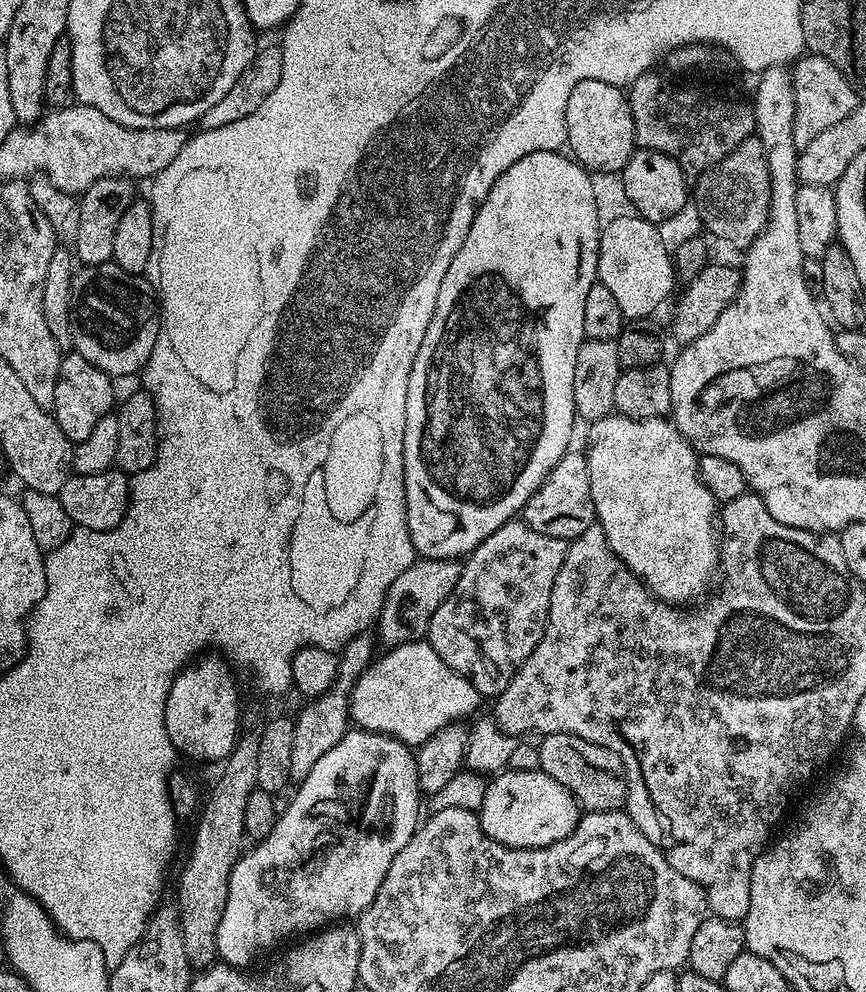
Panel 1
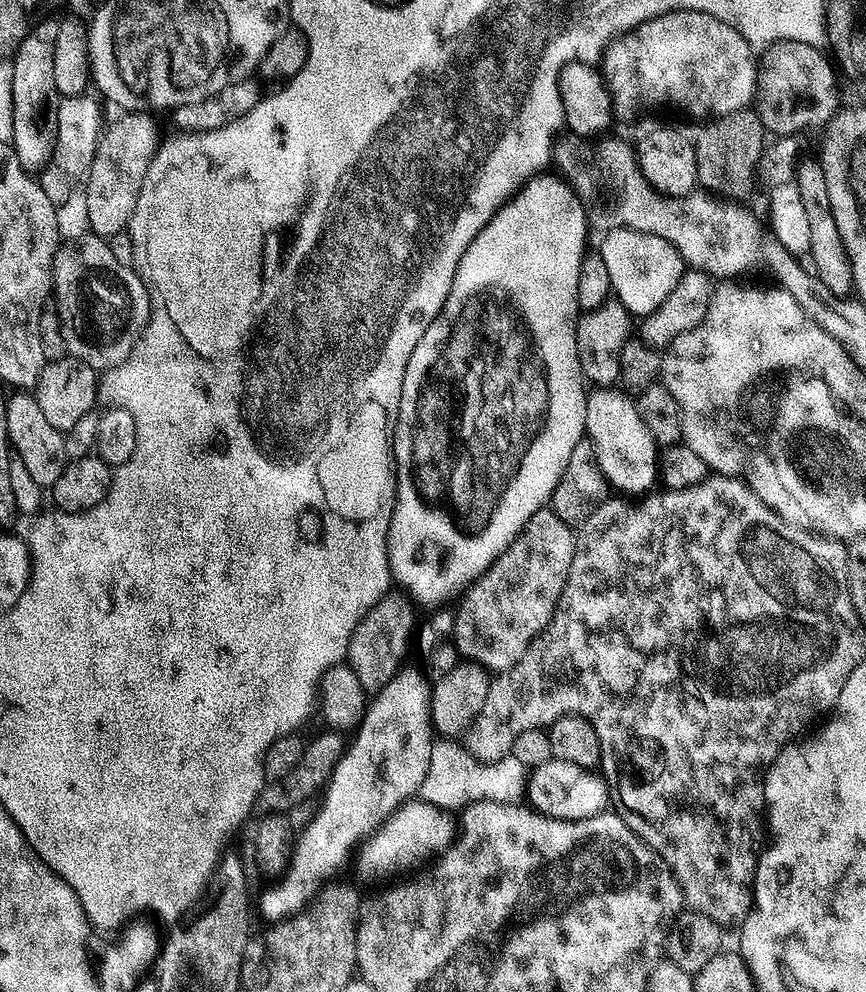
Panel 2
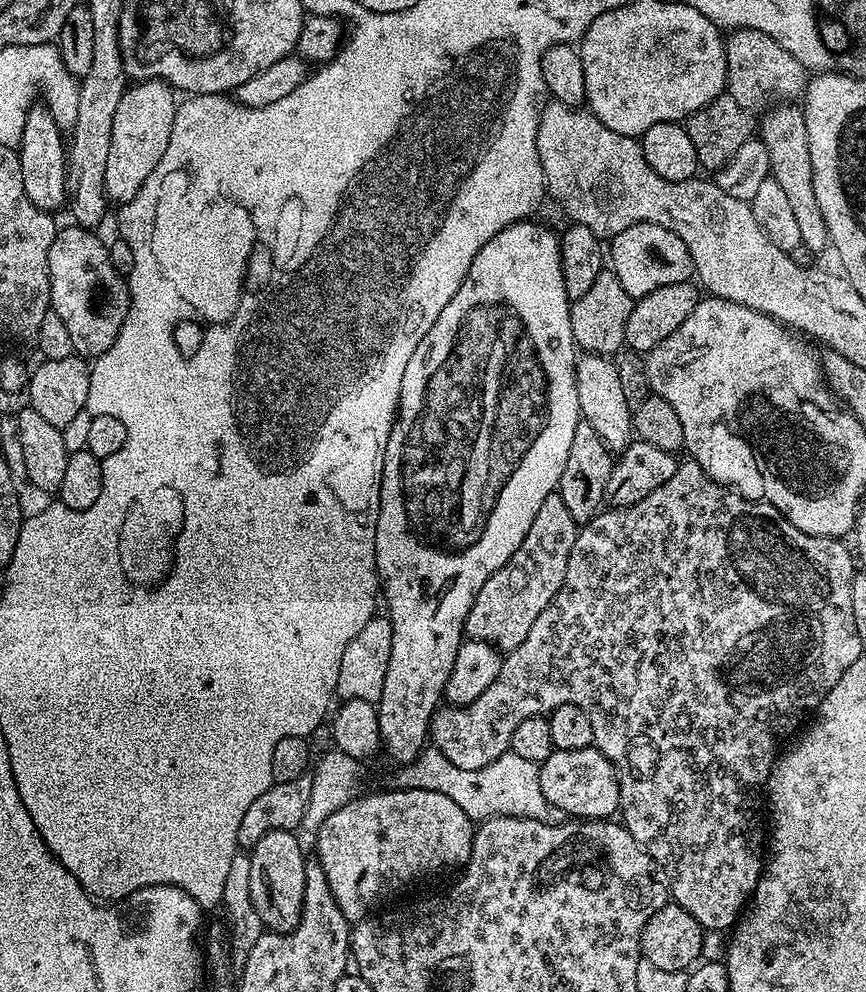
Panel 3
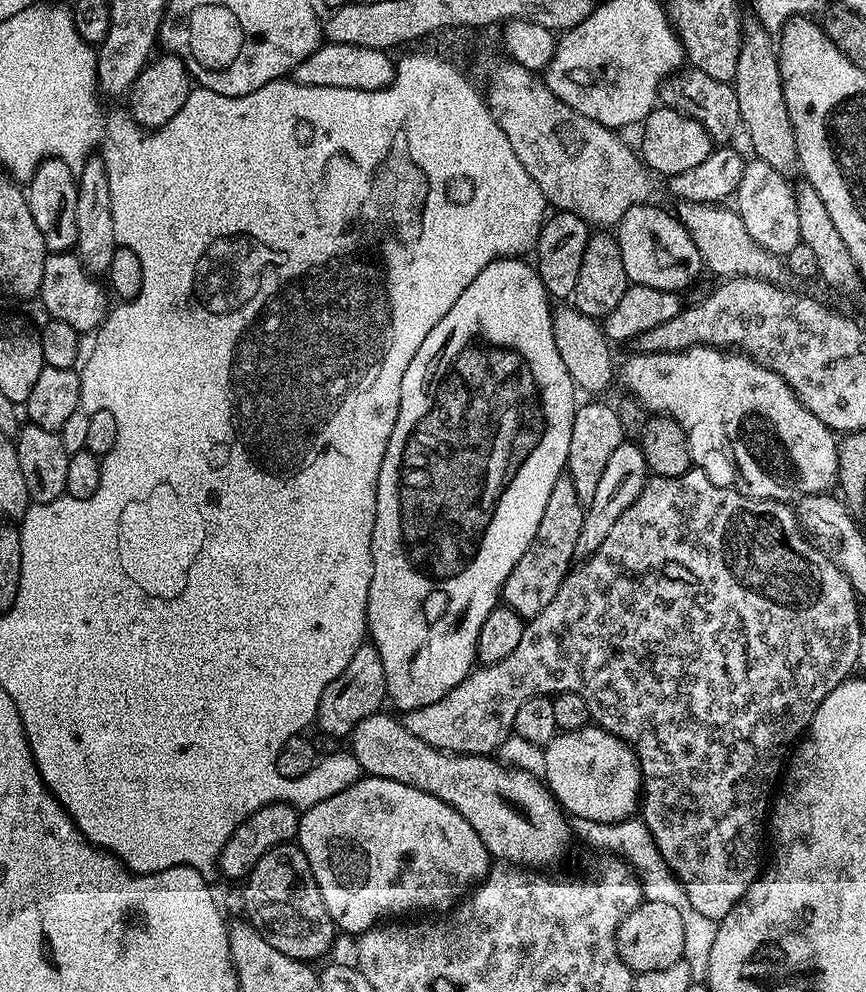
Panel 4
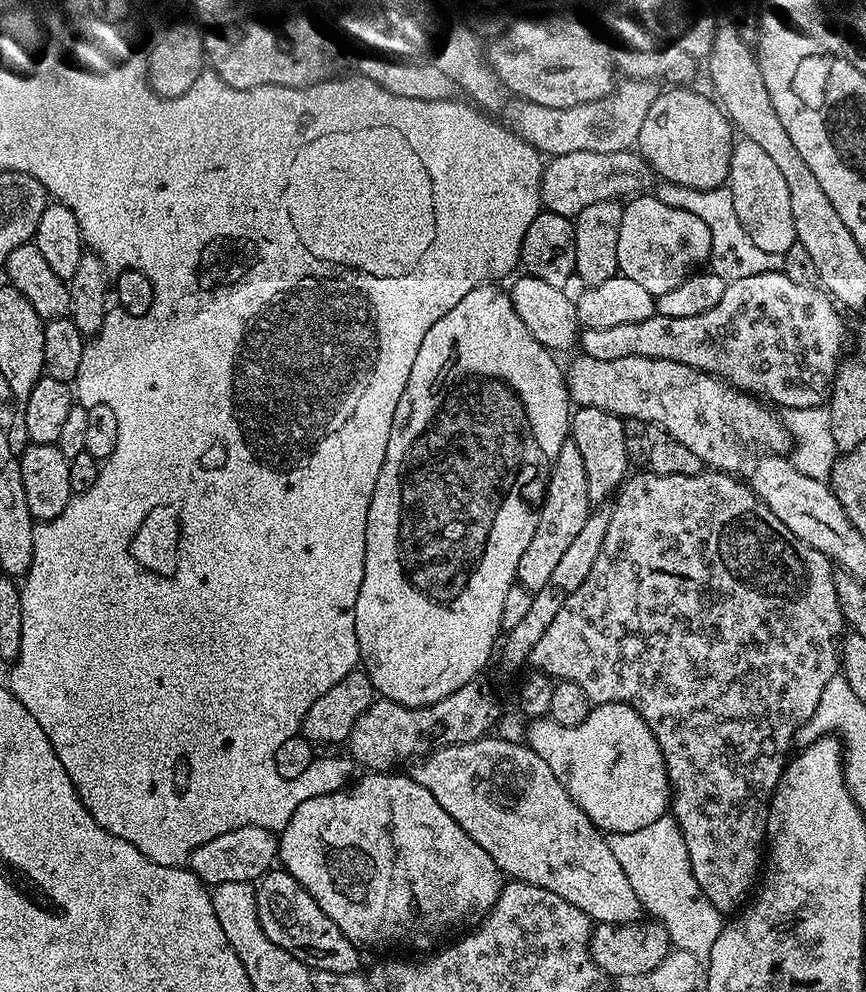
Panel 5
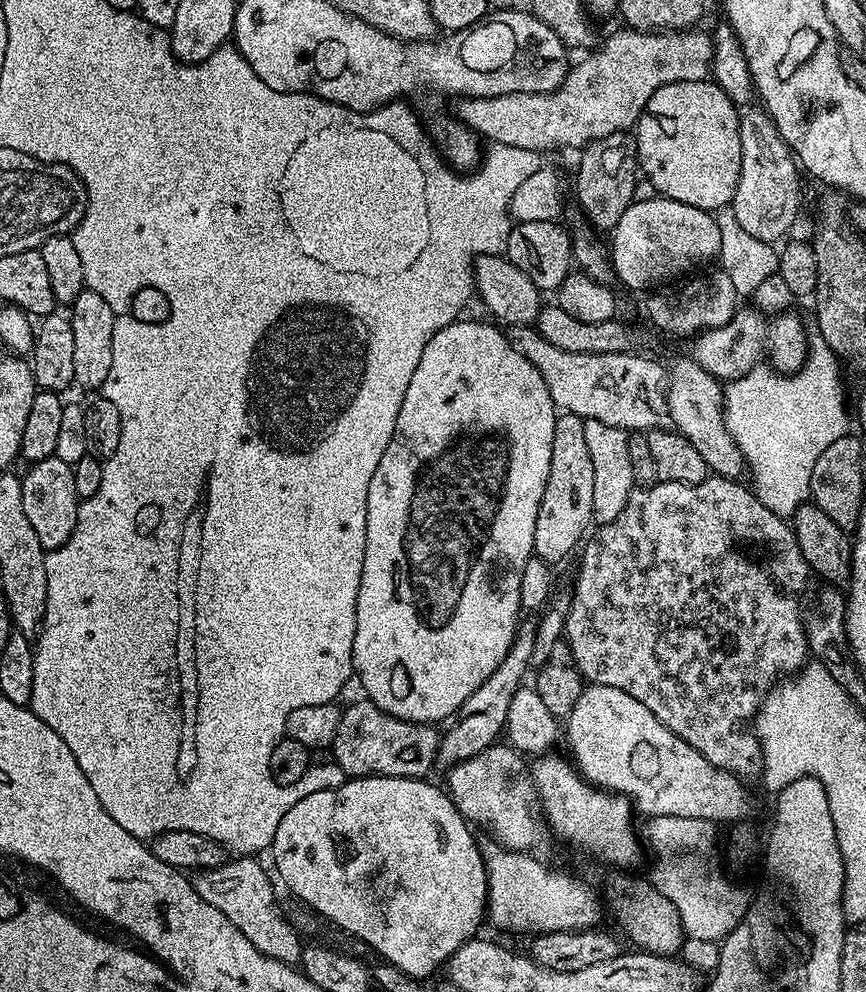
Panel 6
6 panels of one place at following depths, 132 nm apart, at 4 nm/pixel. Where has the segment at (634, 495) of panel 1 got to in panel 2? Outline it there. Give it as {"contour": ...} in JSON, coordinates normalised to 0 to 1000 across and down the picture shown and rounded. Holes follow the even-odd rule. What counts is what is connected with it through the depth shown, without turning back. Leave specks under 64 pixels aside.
{"contour":[[[716,393],[680,394],[674,434],[688,452],[688,465],[699,484],[710,495],[712,492],[716,496],[744,498],[760,484],[760,449],[751,433],[746,433],[746,425],[737,421],[734,404],[729,398]]]}

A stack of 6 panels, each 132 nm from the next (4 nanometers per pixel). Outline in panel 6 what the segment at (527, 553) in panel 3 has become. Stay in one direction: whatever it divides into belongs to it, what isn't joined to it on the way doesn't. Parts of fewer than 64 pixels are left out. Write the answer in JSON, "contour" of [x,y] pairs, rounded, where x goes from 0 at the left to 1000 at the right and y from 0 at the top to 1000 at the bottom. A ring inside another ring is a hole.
{"contour":[[[651,415],[643,418],[640,429],[635,482],[630,482],[630,494],[626,498],[621,522],[617,526],[617,559],[632,569],[642,571],[645,570],[645,565],[654,564],[661,555],[664,557],[680,535],[679,528],[685,527],[685,510],[686,469],[681,467],[681,454],[677,451],[674,423],[662,415]]]}

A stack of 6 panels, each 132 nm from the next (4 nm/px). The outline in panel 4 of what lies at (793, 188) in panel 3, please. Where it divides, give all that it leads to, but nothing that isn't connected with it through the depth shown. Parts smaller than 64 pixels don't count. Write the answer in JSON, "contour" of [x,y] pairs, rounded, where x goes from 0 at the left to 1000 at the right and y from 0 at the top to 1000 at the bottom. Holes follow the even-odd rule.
{"contour":[[[872,18],[860,19],[857,24],[857,35],[855,38],[855,49],[852,50],[852,67],[850,77],[843,82],[846,91],[852,95],[852,111],[855,112],[855,123],[858,136],[864,136],[868,144],[872,160],[894,167],[904,175],[912,174],[913,169],[920,168],[919,140],[917,139],[917,127],[912,127],[912,115],[908,111],[908,99],[903,91],[903,77],[901,75],[901,58],[898,55],[898,44],[893,33],[881,28],[878,21]]]}

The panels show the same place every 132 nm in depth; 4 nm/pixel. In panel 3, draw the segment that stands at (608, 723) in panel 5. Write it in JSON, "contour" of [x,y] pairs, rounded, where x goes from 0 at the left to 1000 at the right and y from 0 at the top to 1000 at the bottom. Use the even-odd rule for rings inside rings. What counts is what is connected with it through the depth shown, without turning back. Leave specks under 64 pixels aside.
{"contour":[[[687,752],[672,756],[637,757],[634,763],[624,770],[624,787],[626,788],[626,800],[630,800],[630,808],[635,808],[641,815],[649,817],[652,824],[671,827],[701,827],[715,820],[716,793],[711,773]]]}

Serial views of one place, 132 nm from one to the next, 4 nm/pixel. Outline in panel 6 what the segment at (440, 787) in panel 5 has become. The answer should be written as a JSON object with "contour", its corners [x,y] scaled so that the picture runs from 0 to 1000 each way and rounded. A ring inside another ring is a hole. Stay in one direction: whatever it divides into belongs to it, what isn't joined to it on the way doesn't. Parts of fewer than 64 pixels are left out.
{"contour":[[[582,748],[567,750],[561,756],[557,756],[557,760],[547,760],[547,764],[538,764],[538,768],[521,771],[516,778],[515,797],[521,802],[524,813],[536,822],[542,832],[551,836],[560,835],[568,842],[565,844],[572,850],[585,855],[589,859],[611,861],[628,861],[624,859],[630,858],[640,850],[633,828],[626,822],[624,803],[619,801],[619,789],[614,783],[611,767],[595,754]],[[711,881],[697,891],[695,907],[707,918],[711,931],[731,948],[740,960],[754,960],[758,964],[781,964],[792,947],[788,925],[774,905],[755,894],[752,886],[738,887],[734,881]]]}

